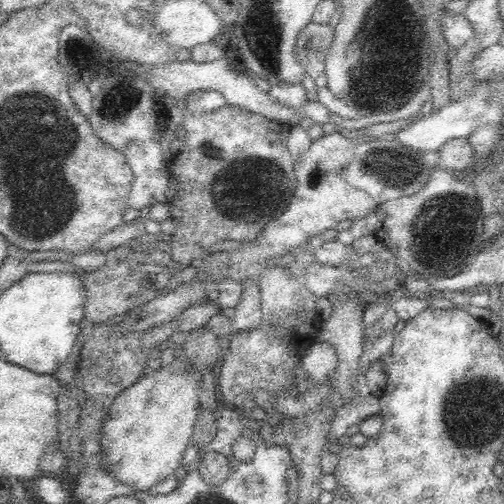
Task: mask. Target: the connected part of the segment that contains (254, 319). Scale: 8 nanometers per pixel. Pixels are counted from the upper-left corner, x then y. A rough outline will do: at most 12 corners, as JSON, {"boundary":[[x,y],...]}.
{"boundary":[[256,279],[241,283],[242,298],[224,310],[233,333],[256,330],[262,323]]}

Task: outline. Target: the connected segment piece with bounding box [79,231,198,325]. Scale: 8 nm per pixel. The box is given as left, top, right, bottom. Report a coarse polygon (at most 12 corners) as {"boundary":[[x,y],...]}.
{"boundary":[[146,232],[89,274],[85,324],[190,284],[171,236]]}

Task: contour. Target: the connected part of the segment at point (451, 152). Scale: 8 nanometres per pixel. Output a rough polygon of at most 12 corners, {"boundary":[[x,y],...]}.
{"boundary":[[467,139],[447,140],[438,151],[445,170],[472,172],[473,146]]}

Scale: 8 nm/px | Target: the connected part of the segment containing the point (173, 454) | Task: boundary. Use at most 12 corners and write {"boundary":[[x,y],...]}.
{"boundary":[[165,364],[101,425],[117,482],[175,473],[202,410],[197,376]]}

